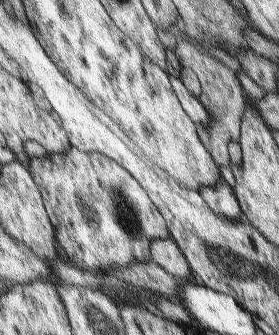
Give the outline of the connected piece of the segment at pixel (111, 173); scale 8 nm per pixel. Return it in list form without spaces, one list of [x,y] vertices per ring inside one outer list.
[[[70,148],[66,154],[30,159],[30,174],[53,224],[55,240],[76,266],[106,270],[153,260],[153,243],[171,238],[164,217],[133,173],[109,156]]]

